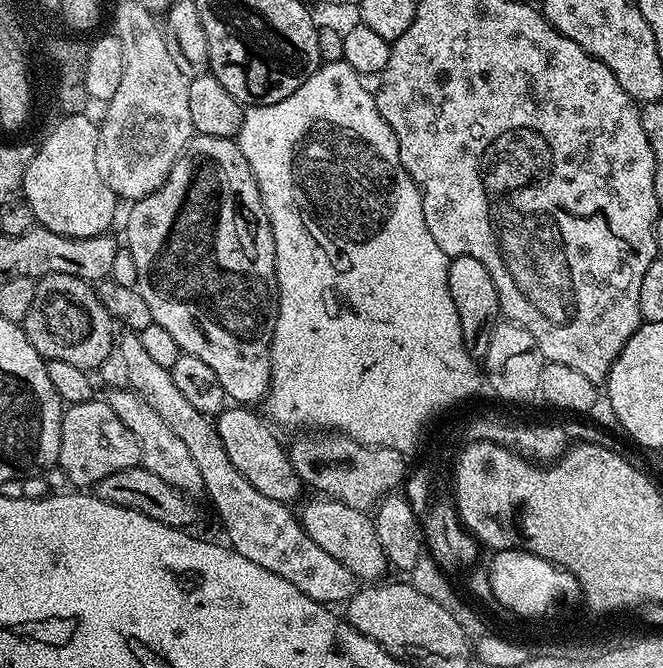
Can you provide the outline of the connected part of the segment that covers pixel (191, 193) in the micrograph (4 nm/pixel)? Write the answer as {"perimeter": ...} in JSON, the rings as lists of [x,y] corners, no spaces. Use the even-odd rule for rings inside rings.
{"perimeter":[[[193,135],[184,153],[174,162],[166,182],[149,196],[135,201],[128,212],[128,240],[126,247],[130,254],[134,254],[134,266],[138,266],[136,288],[146,298],[146,306],[150,306],[152,323],[162,326],[178,342],[181,353],[186,356],[199,358],[214,370],[218,382],[222,382],[222,390],[229,401],[240,406],[256,406],[256,403],[267,397],[269,388],[272,387],[272,335],[276,325],[276,251],[272,227],[260,197],[254,174],[242,154],[239,143],[235,139],[214,138],[213,136]]]}

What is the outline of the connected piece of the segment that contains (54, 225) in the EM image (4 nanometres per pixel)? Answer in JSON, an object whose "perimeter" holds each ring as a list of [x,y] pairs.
{"perimeter":[[[65,115],[51,125],[52,133],[44,141],[39,141],[34,158],[26,166],[22,185],[23,199],[27,200],[30,210],[34,210],[36,224],[70,238],[90,238],[92,235],[107,233],[112,228],[110,226],[116,216],[116,204],[118,205],[116,192],[106,186],[98,170],[96,155],[100,145],[100,130],[97,121],[92,121],[86,115]]]}

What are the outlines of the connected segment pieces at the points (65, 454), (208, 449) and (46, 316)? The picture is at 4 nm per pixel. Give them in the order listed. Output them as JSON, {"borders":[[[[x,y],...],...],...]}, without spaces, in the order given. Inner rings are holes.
{"borders":[[[[93,398],[90,402],[81,404],[69,404],[63,409],[60,418],[60,459],[58,461],[59,471],[64,471],[64,476],[73,484],[73,489],[88,490],[102,478],[110,474],[118,474],[118,470],[130,470],[140,464],[140,447],[138,438],[126,426],[122,426],[122,418],[110,410],[107,399]]],[[[124,334],[121,340],[119,337],[118,351],[122,354],[126,365],[128,387],[142,398],[146,398],[146,402],[150,402],[150,406],[154,406],[154,410],[158,410],[162,422],[166,422],[166,426],[170,426],[170,430],[174,430],[174,434],[178,434],[178,438],[182,438],[186,450],[190,450],[190,458],[194,458],[194,466],[198,466],[198,474],[202,474],[203,493],[207,493],[212,499],[212,504],[216,507],[221,522],[224,523],[224,532],[228,535],[227,543],[230,547],[238,554],[242,554],[242,558],[250,558],[250,562],[270,570],[270,574],[278,574],[278,578],[286,578],[286,582],[290,582],[290,586],[298,586],[298,590],[302,590],[302,594],[306,594],[306,598],[314,598],[314,602],[337,606],[336,604],[343,605],[348,601],[358,591],[357,576],[350,570],[346,570],[346,566],[342,566],[342,562],[338,562],[338,558],[330,558],[330,554],[326,554],[326,550],[322,550],[322,546],[318,546],[318,542],[314,542],[314,538],[310,538],[310,534],[306,534],[297,513],[291,512],[293,509],[289,505],[280,504],[274,498],[266,498],[266,494],[254,490],[254,486],[250,486],[250,482],[246,482],[246,478],[242,478],[242,474],[238,474],[238,470],[234,470],[234,462],[230,462],[230,456],[226,454],[222,440],[218,438],[215,423],[198,410],[194,410],[194,406],[190,406],[190,401],[179,392],[178,386],[174,386],[171,371],[158,366],[158,362],[154,362],[154,358],[150,358],[150,354],[146,354],[139,335]]],[[[50,273],[36,280],[34,303],[22,327],[34,350],[38,350],[45,361],[70,362],[85,370],[96,370],[114,350],[111,314],[96,297],[91,283],[70,274]]]]}

